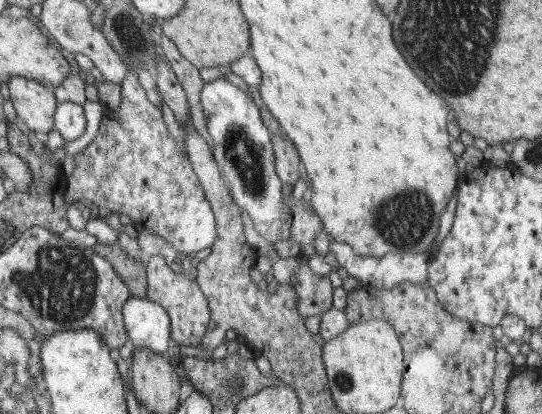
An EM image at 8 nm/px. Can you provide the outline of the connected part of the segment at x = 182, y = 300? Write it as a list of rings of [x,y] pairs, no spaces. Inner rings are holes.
[[[159,253],[153,255],[147,263],[147,295],[153,302],[162,304],[173,319],[173,338],[175,343],[183,346],[197,346],[202,341],[208,323],[210,323],[209,300],[196,281],[192,283],[187,274],[180,273],[177,268],[170,267]]]

